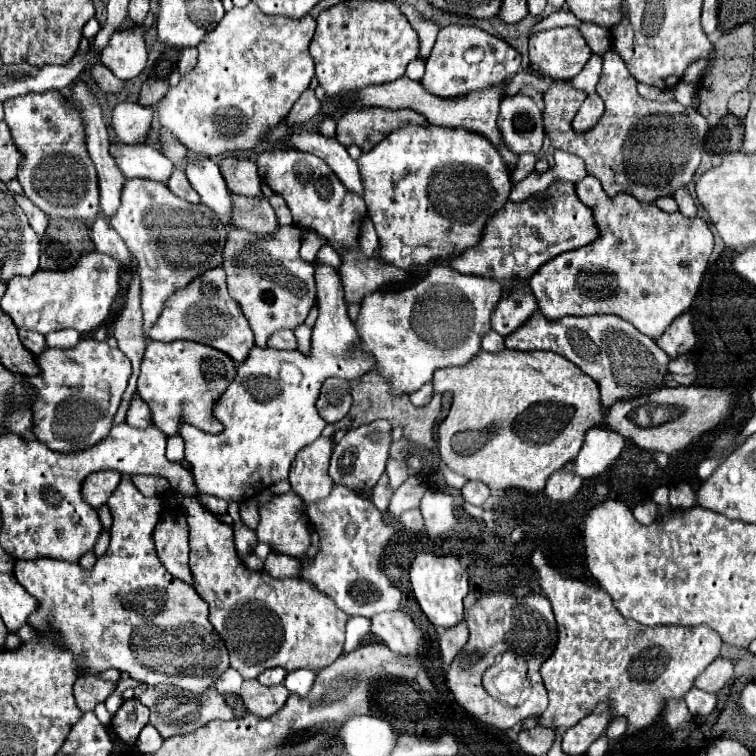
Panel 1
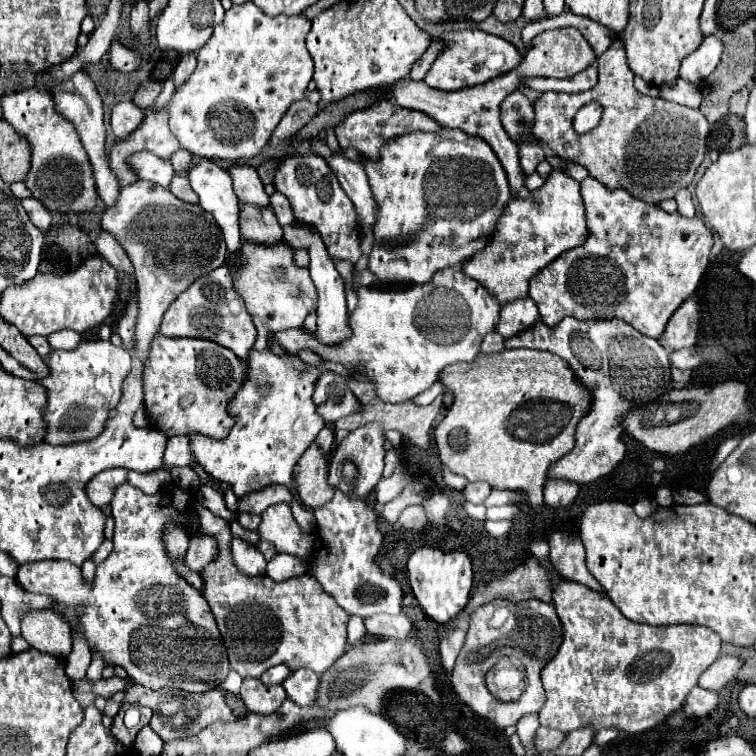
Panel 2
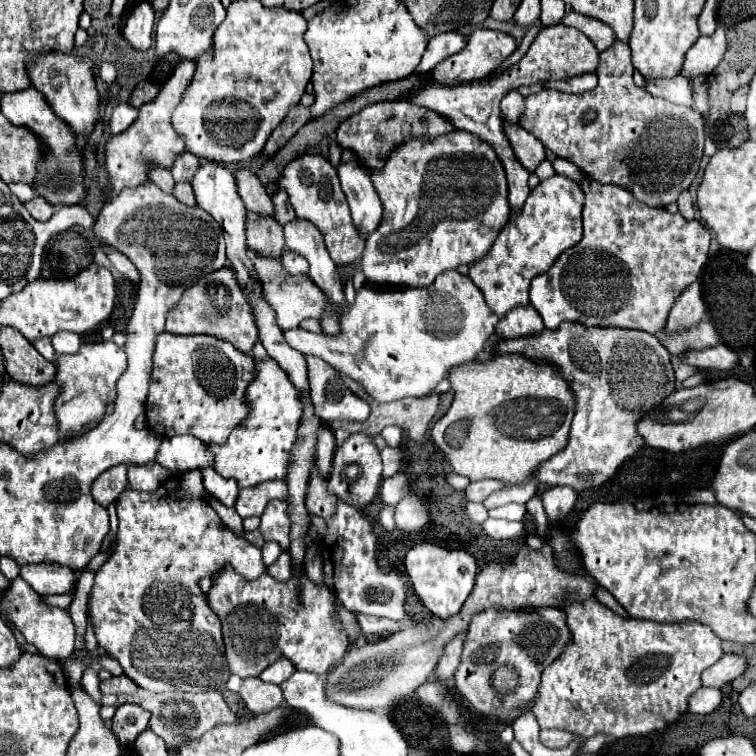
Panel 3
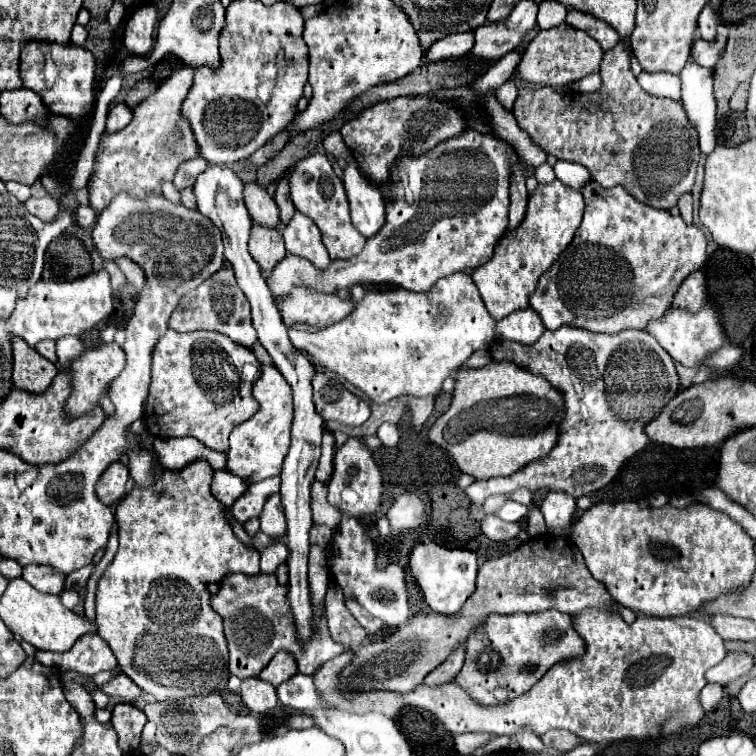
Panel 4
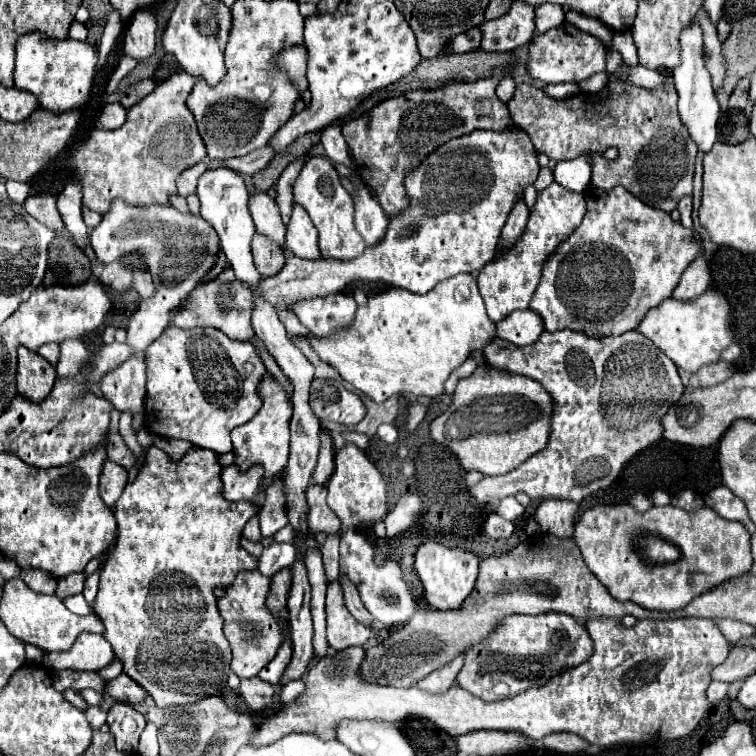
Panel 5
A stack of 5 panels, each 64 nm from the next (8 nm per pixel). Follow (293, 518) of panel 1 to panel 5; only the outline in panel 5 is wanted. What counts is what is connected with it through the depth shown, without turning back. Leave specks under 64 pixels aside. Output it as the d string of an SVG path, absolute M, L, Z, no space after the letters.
M284 472L274 476L274 482L266 488L266 504L258 514L260 530L264 538L274 536L288 524L286 516L286 494L284 494Z

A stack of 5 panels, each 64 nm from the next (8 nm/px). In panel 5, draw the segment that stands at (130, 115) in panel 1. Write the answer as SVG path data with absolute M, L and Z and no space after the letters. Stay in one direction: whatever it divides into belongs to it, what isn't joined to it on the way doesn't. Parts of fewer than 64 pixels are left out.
M108 102L98 112L98 124L106 130L120 128L126 122L126 108L120 102Z

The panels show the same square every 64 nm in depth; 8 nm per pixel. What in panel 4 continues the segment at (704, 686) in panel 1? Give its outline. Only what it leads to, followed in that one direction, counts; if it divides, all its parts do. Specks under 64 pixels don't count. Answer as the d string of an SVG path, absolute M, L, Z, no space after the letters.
M730 652L726 654L726 658L716 664L714 668L710 668L706 672L708 682L718 682L722 686L726 686L728 682L744 676L750 672L750 668L754 666L754 656L748 652Z

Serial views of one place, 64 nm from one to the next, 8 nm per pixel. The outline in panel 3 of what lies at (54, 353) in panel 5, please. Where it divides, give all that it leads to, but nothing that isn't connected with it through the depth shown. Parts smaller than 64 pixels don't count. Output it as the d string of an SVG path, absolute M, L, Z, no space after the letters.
M44 338L44 340L36 340L36 344L34 344L34 348L46 358L46 360L50 360L50 362L54 362L56 360L56 352L54 352L54 348L52 348L52 342L50 342L50 338Z

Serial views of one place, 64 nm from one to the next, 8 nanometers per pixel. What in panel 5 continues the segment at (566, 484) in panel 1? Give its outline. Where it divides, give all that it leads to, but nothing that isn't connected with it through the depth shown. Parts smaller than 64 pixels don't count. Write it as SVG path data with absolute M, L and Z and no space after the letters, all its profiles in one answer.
M544 500L534 512L534 520L546 534L554 534L558 538L572 538L576 512L578 506L574 502Z

